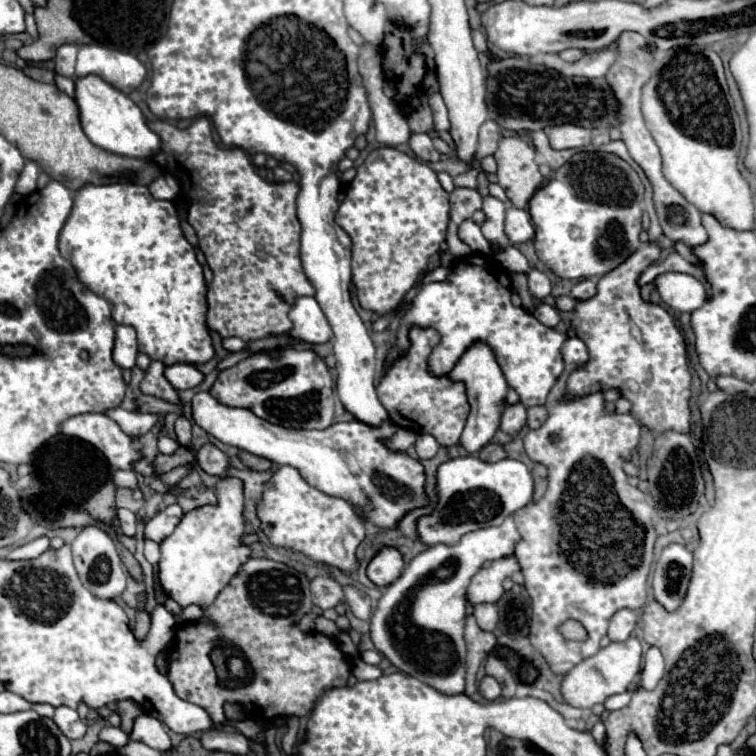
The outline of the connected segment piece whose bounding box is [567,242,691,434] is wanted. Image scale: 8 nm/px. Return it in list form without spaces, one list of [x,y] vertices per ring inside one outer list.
[[[651,242],[643,248],[639,248],[623,264],[619,264],[619,268],[613,268],[611,272],[607,272],[607,276],[601,276],[597,280],[597,294],[591,300],[577,302],[575,316],[573,316],[573,328],[589,350],[589,362],[581,370],[571,372],[567,390],[569,390],[569,394],[587,394],[587,392],[595,392],[595,390],[619,388],[621,396],[625,396],[633,404],[631,414],[639,422],[643,422],[653,434],[661,434],[665,430],[689,432],[691,374],[689,374],[689,364],[687,364],[685,340],[683,340],[681,332],[677,330],[671,314],[659,306],[653,306],[645,300],[641,300],[639,286],[637,286],[637,278],[641,276],[641,272],[649,264],[653,264],[659,256],[661,256],[661,248],[657,246],[657,242]]]

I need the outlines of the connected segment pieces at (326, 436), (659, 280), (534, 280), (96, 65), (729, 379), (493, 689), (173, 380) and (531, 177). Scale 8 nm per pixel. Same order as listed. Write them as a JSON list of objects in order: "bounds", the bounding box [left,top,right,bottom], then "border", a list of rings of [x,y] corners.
[{"bounds":[191,392,427,528],"border":[[[197,392],[193,396],[191,416],[207,434],[223,444],[263,456],[281,466],[291,464],[321,492],[367,510],[369,520],[381,528],[395,528],[407,510],[427,502],[423,492],[423,466],[407,454],[389,452],[381,442],[381,438],[397,430],[393,422],[385,422],[381,428],[371,428],[357,420],[339,422],[327,430],[283,428],[257,418],[251,410],[225,406],[209,392]]]},{"bounds":[651,272,707,312],"border":[[[665,272],[659,274],[651,284],[659,292],[661,300],[677,312],[693,312],[701,308],[707,298],[703,282],[689,274]]]},{"bounds":[527,270,551,298],"border":[[[531,270],[531,272],[527,274],[527,278],[529,278],[529,292],[531,292],[533,296],[537,296],[537,298],[549,296],[549,292],[551,292],[551,282],[549,282],[549,278],[547,278],[545,272],[541,272],[541,270]]]},{"bounds":[75,44,147,94],"border":[[[87,44],[79,48],[75,76],[97,74],[123,94],[131,94],[147,76],[145,66],[129,52]]]},{"bounds":[715,376,747,394],"border":[[[717,376],[715,378],[717,386],[729,394],[735,394],[735,392],[745,392],[747,390],[747,382],[735,378],[735,376]]]},{"bounds":[479,676,501,700],"border":[[[485,676],[479,682],[479,692],[481,696],[485,696],[487,700],[497,700],[501,696],[501,684],[493,678],[493,676]]]},{"bounds":[165,364,203,390],"border":[[[189,364],[165,366],[165,378],[177,390],[195,388],[195,386],[199,386],[203,382],[203,374],[195,366],[189,366]]]},{"bounds":[495,136,543,208],"border":[[[509,136],[509,138],[501,138],[499,140],[499,148],[495,152],[495,160],[497,160],[497,184],[505,190],[505,194],[509,196],[509,200],[513,202],[513,206],[517,208],[527,208],[531,196],[541,188],[543,184],[543,176],[539,172],[539,166],[535,162],[535,150],[533,146],[529,146],[523,138],[519,136]]]}]

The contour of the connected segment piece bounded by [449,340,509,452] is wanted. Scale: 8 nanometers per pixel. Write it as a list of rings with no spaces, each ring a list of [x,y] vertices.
[[[481,340],[473,342],[465,350],[465,354],[459,358],[455,368],[449,372],[449,378],[451,380],[461,380],[467,386],[471,414],[467,418],[467,424],[465,424],[465,430],[463,430],[463,436],[461,436],[461,446],[467,452],[477,452],[479,448],[489,444],[495,430],[499,428],[499,418],[501,418],[503,408],[505,408],[505,394],[507,394],[509,386],[505,382],[505,376],[503,376],[499,364],[497,364],[497,358],[495,358],[493,350]]]

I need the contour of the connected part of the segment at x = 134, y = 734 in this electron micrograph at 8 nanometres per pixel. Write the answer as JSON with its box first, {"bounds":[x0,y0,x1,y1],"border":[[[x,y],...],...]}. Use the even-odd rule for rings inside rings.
{"bounds":[129,714,171,752],"border":[[[141,714],[139,718],[135,718],[133,730],[129,732],[129,740],[143,742],[149,748],[155,748],[161,752],[167,752],[171,748],[171,738],[165,732],[163,724],[159,720],[155,720],[153,716],[147,716],[147,714]]]}

